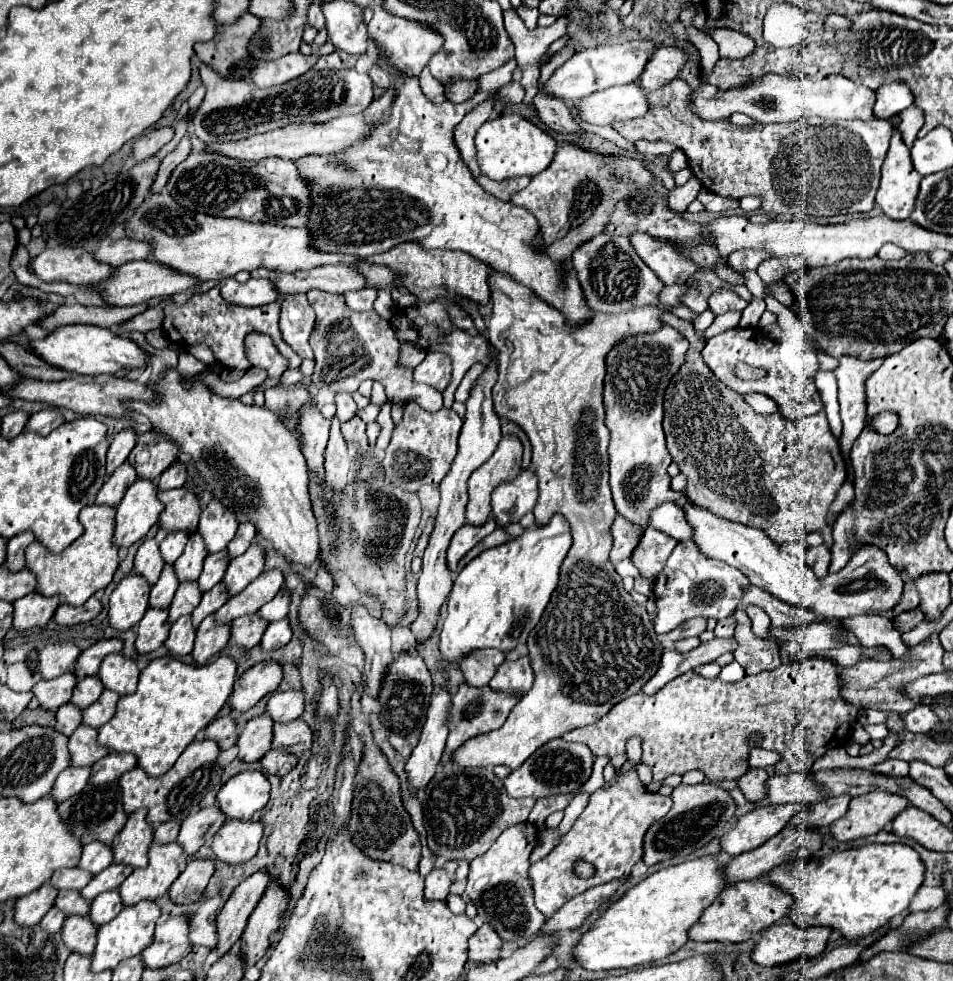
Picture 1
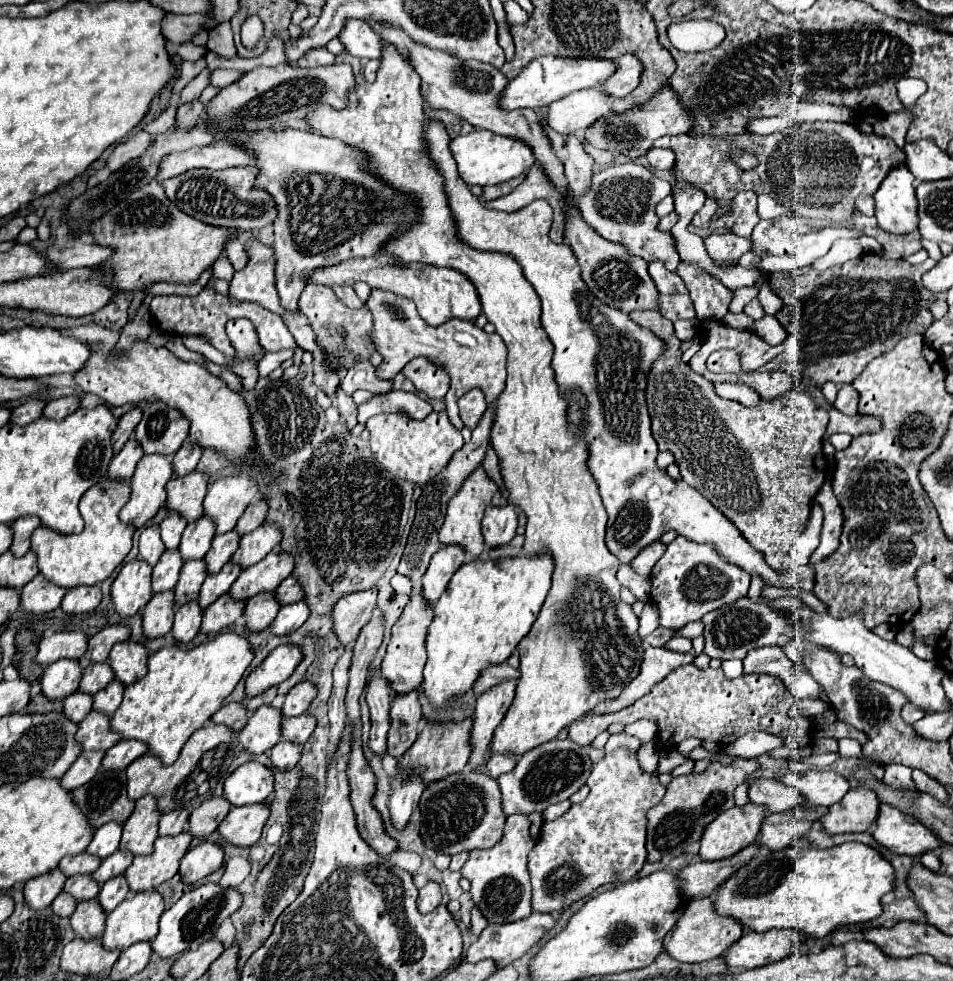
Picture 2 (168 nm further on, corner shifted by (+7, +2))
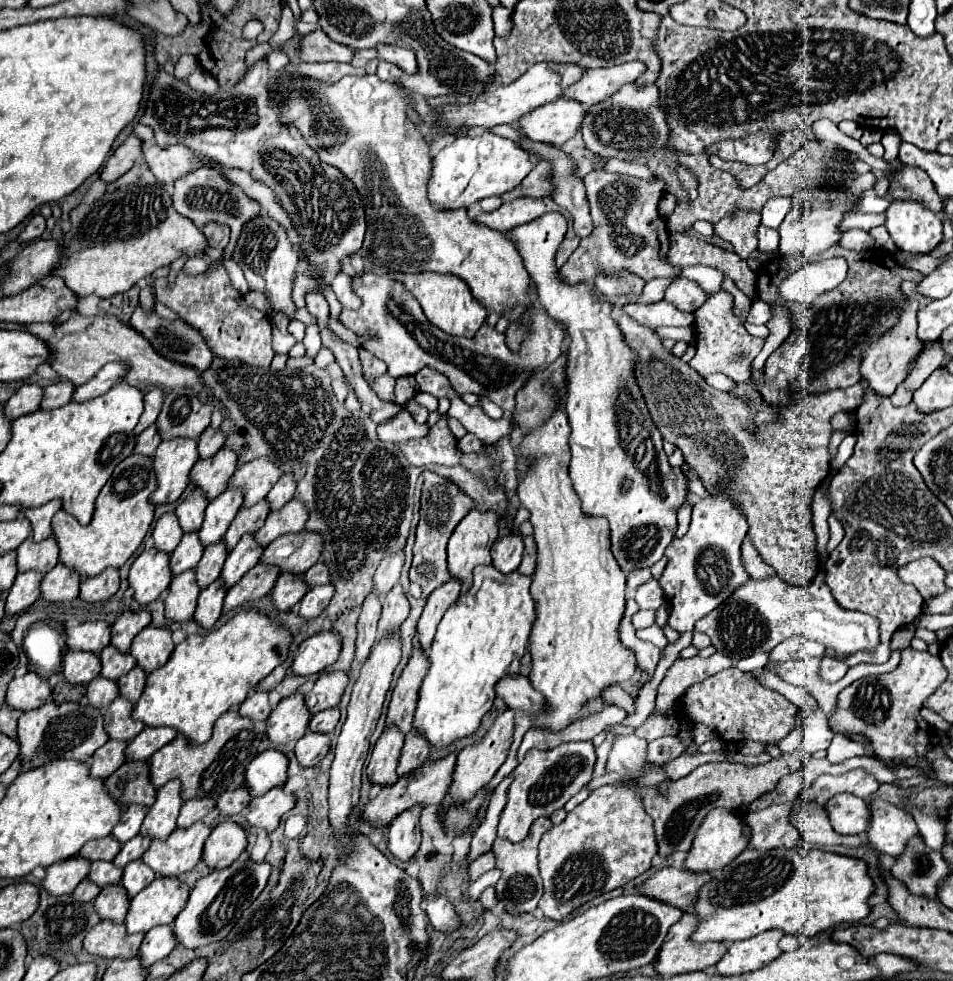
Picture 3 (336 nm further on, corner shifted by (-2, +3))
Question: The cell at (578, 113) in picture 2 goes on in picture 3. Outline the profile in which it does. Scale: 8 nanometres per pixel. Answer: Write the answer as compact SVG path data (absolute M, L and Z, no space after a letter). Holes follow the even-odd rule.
M551 101L519 119L519 131L537 143L563 145L575 135L583 121L583 105L575 101Z

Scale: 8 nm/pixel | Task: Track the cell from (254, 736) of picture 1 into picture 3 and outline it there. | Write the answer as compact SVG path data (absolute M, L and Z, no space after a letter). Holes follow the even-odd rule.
M301 691L285 697L267 719L267 737L269 741L279 745L291 745L299 741L309 727L311 713L305 705L305 695Z

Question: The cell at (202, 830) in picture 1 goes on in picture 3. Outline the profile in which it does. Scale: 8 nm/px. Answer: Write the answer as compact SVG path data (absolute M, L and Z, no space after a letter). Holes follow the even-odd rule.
M237 787L233 791L227 791L223 793L219 799L217 799L217 811L221 817L233 817L237 813L241 813L251 801L251 795L249 795L249 789L247 787Z

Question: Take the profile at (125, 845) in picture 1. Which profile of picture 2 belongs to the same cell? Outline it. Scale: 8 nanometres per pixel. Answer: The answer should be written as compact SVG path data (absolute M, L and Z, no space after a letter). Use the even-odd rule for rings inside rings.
M140 798L124 824L120 850L128 850L134 856L152 854L152 846L158 836L158 818L160 814L154 798Z

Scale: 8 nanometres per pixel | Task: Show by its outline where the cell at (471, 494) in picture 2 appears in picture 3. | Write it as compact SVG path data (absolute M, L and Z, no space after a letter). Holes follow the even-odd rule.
M469 511L469 515L455 527L449 543L447 543L447 569L449 569L449 575L455 577L463 591L467 591L471 587L471 573L477 565L489 565L491 563L491 557L489 557L489 551L491 551L491 545L495 543L497 539L497 521L499 521L499 515L491 513L491 511L485 511L485 513L479 513L479 511Z

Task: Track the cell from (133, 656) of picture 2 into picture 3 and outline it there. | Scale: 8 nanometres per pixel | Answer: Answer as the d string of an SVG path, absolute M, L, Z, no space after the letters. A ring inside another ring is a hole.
M145 627L133 639L129 653L137 659L137 665L145 669L145 673L151 673L153 669L159 669L169 661L173 649L175 649L175 643L171 639L169 629Z

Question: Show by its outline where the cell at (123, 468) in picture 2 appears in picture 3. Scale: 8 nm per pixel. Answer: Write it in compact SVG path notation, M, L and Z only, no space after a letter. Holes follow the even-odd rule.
M153 423L151 427L147 427L147 429L137 437L135 451L137 451L137 453L143 453L143 455L153 455L159 443L161 443L161 437L159 437L157 425Z

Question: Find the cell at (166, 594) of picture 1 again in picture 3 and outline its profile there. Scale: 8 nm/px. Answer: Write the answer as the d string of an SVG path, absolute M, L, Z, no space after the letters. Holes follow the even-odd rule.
M185 533L177 549L171 553L171 571L173 575L179 575L187 569L193 569L197 561L203 557L203 543L199 541L199 533Z

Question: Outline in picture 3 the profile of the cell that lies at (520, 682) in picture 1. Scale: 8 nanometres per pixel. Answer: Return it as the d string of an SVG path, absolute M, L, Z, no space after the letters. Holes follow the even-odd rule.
M507 709L505 713L501 713L497 717L497 721L493 723L491 731L485 735L483 741L479 741L473 747L465 747L457 755L457 763L455 763L455 769L453 769L453 781L451 781L451 787L447 791L447 799L441 803L441 807L465 805L467 801L471 801L477 795L477 791L481 787L485 787L493 779L495 771L503 765L503 761L507 757L507 751L509 751L509 745L511 745L511 737L513 737L513 717L515 717L515 711L513 709Z

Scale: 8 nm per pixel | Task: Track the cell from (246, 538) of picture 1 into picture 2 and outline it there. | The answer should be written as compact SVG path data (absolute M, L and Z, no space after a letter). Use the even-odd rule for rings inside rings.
M264 498L254 500L254 502L244 510L244 514L240 516L240 520L238 520L238 524L236 524L234 530L236 530L240 536L252 532L254 528L258 528L258 526L264 522L266 512L268 512L268 504L266 504L266 500L264 500Z

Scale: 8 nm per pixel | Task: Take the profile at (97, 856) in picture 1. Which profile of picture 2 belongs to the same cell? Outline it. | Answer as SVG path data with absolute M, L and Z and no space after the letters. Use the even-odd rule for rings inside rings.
M104 824L100 826L94 836L92 836L92 842L88 844L86 852L92 854L92 856L98 856L100 860L108 858L110 854L114 854L118 850L118 842L120 842L120 834L122 834L122 826L120 824Z

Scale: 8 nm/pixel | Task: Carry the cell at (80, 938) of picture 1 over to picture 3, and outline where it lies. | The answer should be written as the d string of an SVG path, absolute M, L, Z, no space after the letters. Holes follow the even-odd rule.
M105 885L101 893L95 897L95 909L101 919L111 919L115 923L123 923L129 911L129 897L123 891L123 885Z

